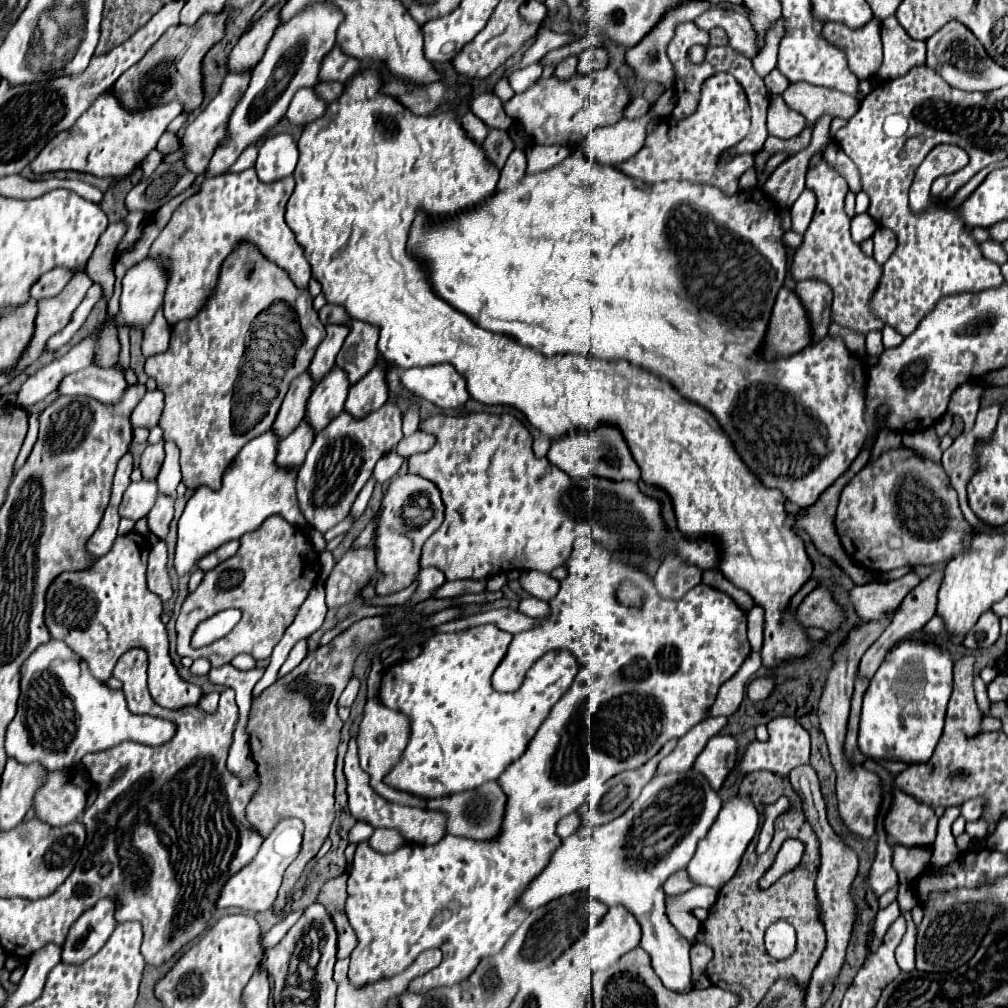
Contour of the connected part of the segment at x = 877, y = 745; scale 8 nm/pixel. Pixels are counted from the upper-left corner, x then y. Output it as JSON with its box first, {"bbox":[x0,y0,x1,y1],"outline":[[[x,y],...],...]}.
{"bbox":[858,639,952,763],"outline":[[[906,639],[894,645],[886,659],[882,661],[876,675],[870,679],[870,685],[864,693],[860,729],[858,729],[858,747],[860,751],[874,761],[906,761],[906,763],[926,763],[942,735],[946,705],[952,693],[952,659],[950,653],[933,642]]]}

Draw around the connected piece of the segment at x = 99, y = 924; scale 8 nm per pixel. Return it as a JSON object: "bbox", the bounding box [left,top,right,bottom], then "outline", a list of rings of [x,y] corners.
{"bbox":[62,899,114,965],"outline":[[[110,899],[98,901],[98,905],[88,909],[70,927],[66,943],[62,945],[62,961],[76,965],[96,955],[112,935],[114,925],[114,903]]]}

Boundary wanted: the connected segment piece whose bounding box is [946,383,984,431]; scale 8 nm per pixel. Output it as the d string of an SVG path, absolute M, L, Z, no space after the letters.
M964 383L956 393L952 393L948 411L950 415L960 415L964 421L964 431L968 431L974 425L978 407L980 407L980 395L982 395L982 385L978 383Z

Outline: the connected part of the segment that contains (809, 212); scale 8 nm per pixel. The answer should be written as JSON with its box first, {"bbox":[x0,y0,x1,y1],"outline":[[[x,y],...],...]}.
{"bbox":[792,189,816,235],"outline":[[[804,189],[802,195],[796,199],[796,203],[792,205],[792,229],[800,235],[804,235],[804,231],[808,229],[808,223],[812,221],[816,209],[816,197],[812,193],[812,189]]]}

